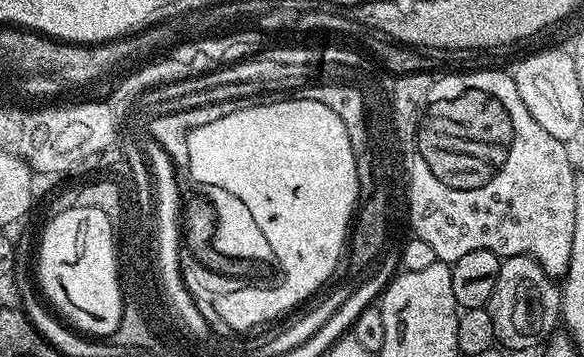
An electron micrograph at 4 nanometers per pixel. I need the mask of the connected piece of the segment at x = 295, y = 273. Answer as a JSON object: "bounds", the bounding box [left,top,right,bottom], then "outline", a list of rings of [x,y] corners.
{"bounds":[186,97,360,313],"outline":[[[309,97],[286,98],[290,99],[282,99],[279,103],[262,101],[256,107],[228,113],[228,117],[220,117],[220,121],[192,129],[186,156],[188,175],[198,175],[202,183],[214,183],[214,187],[234,191],[238,199],[246,199],[245,207],[254,211],[258,227],[266,231],[266,239],[274,243],[274,251],[278,251],[278,259],[282,259],[282,267],[286,267],[288,293],[278,293],[278,297],[286,301],[284,309],[290,313],[297,308],[301,299],[320,290],[337,269],[338,262],[343,261],[348,232],[360,203],[360,190],[352,141],[341,117],[328,105]]]}

